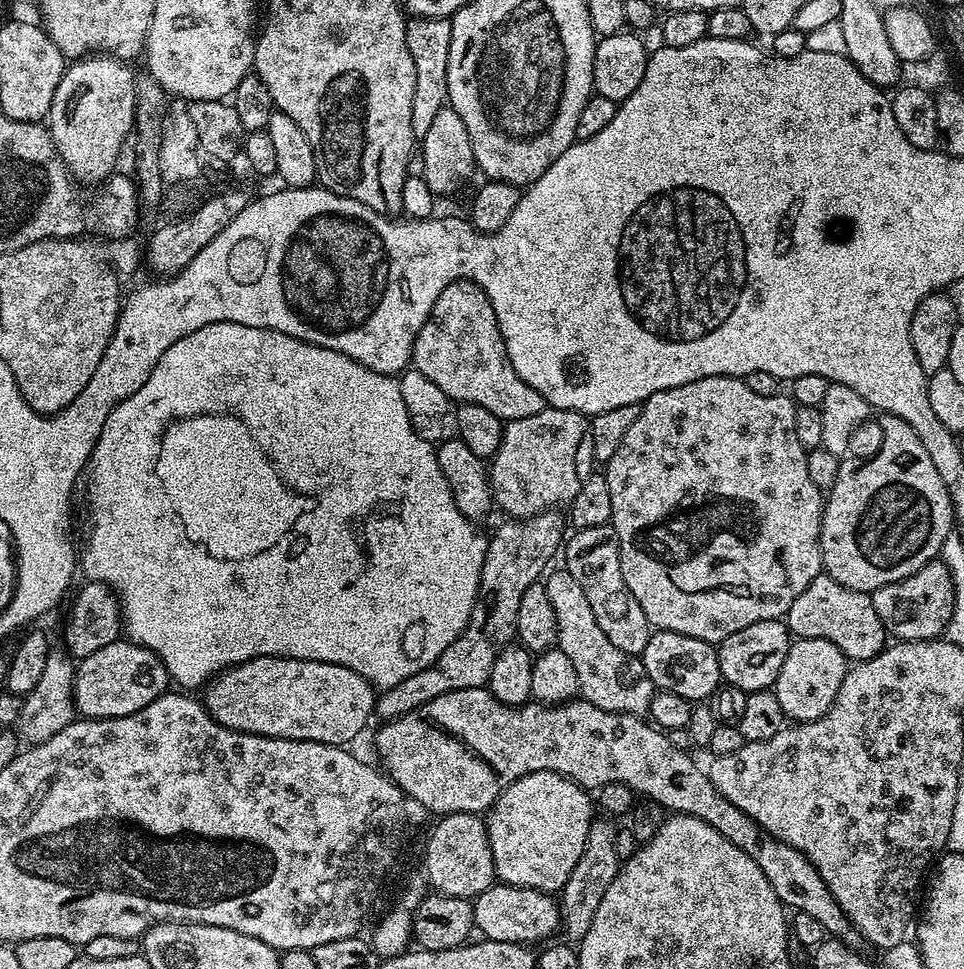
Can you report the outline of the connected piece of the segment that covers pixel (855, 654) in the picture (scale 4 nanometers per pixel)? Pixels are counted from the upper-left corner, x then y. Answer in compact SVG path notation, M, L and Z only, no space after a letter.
M827 574L816 576L814 582L810 582L810 586L806 586L798 598L794 598L794 606L790 606L786 623L793 637L834 642L834 646L838 646L844 657L852 662L874 658L886 646L882 618L878 618L878 610L874 610L871 595L850 590L834 582L834 578Z

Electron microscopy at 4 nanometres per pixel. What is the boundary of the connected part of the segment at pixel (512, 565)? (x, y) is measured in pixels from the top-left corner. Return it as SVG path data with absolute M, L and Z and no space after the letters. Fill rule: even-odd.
M545 510L531 518L512 518L497 530L488 540L488 549L482 562L480 589L472 616L462 634L426 670L398 682L398 686L383 689L376 697L377 717L387 722L396 720L402 714L410 714L426 702L454 690L482 688L487 685L490 670L507 644L513 643L518 622L518 606L522 594L532 583L545 575L552 555L559 553L565 539L566 520L559 511ZM561 539L561 540L560 540ZM545 567L545 568L544 568Z

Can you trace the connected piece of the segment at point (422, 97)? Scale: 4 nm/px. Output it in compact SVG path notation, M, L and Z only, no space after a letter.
M412 16L406 26L406 46L414 58L414 107L410 109L413 137L422 138L434 123L438 110L448 104L448 63L450 62L451 19Z

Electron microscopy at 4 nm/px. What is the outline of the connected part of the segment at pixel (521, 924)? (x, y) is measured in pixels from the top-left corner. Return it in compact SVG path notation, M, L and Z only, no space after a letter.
M496 882L472 900L472 923L485 940L532 946L535 940L547 941L552 938L547 936L558 932L562 924L562 909L555 895Z

